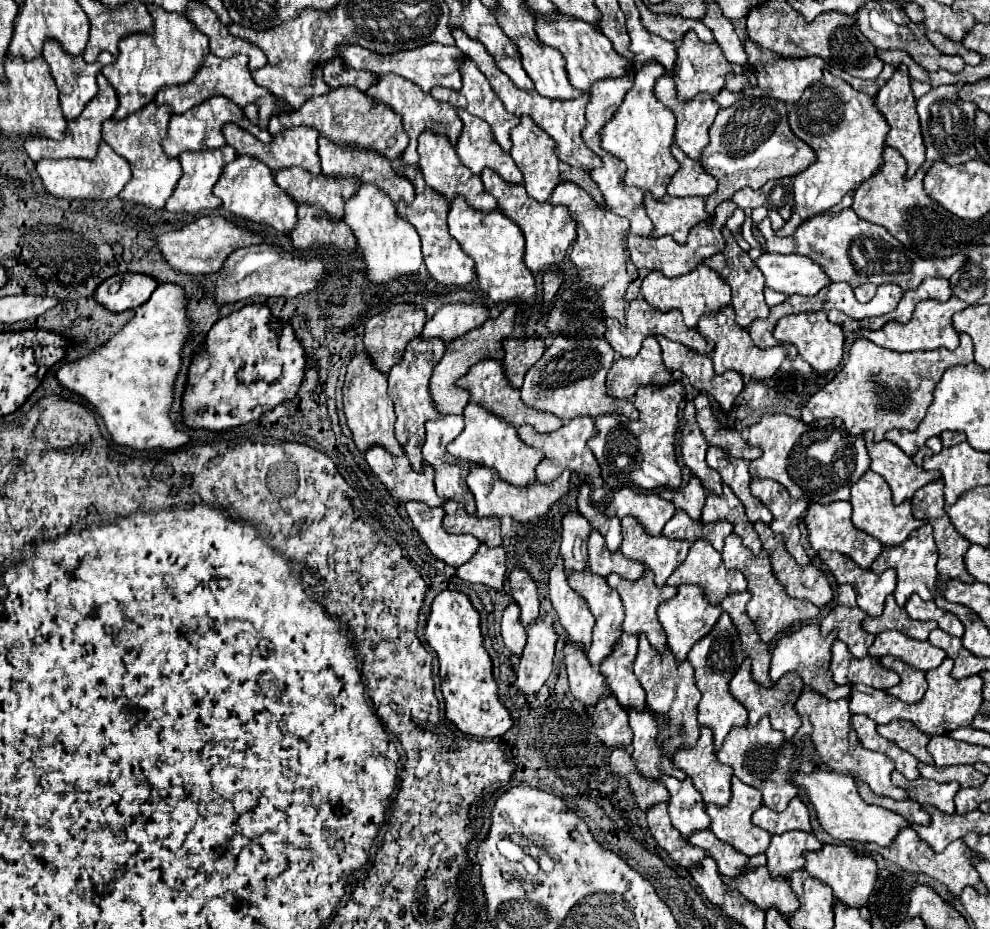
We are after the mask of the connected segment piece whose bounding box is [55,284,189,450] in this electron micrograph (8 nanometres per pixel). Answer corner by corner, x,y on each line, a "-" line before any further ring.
159,284
113,338
89,352
89,356
63,364
55,372
57,382
65,390
85,398
103,416
115,444
133,450
173,450
189,440
189,436
177,430
169,420
173,382
181,368
183,344
189,336
185,304
187,300
177,284

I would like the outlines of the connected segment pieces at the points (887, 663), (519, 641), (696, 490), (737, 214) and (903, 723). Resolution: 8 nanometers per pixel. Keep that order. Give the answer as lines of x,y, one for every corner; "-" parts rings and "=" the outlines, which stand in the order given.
885,656
879,660
885,668
897,672
901,676
901,682
893,688
889,688
889,694
893,694
895,698
903,700
903,702
919,702
925,694
925,688
927,688
927,680
925,680
925,672
921,670
915,670
911,666
907,666
905,662
897,660
897,658
891,658
891,656
=
511,602
505,612
503,612
503,622
501,622
501,636
505,646
515,654
521,656
523,648
525,648
525,628
519,620
519,606
515,602
=
691,478
685,488
679,488
673,492
673,498
669,502
673,502
673,506
677,510
687,512
693,520
699,520
701,508
705,506
705,496
707,494
705,494
701,482
697,478
=
737,208
733,213
733,215
729,217
727,220
727,228
731,231
733,237
735,238
739,246
741,246
741,248
745,250
745,252
748,252
748,250
751,247
742,237
741,230
738,230
742,226
744,220
745,220
744,211
741,210
740,208
=
895,720
895,722
889,722
885,726
877,726
877,732
895,742
899,748
911,752
919,762
925,762
925,764
933,764
933,758
929,756
929,750
927,750
927,744
929,744
929,734
917,730
911,722
907,720

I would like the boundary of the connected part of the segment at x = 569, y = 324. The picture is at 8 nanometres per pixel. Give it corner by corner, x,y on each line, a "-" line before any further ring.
563,182
553,190
551,204
565,206
577,222
577,240
569,254
569,260
577,268
577,278
569,288
555,296
547,314
547,330
553,334
603,338
605,318
625,318
623,298
629,284
629,274
625,268
627,252
623,246
623,236
629,230
629,222
627,218
597,206
595,200
583,192
583,188
571,182

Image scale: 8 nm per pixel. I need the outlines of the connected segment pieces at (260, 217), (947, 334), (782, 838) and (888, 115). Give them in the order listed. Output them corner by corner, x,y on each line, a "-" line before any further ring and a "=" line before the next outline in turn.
237,156
231,164
225,166
219,182
213,188
213,194
223,200
223,208
235,216
245,216
253,224
273,230
277,236
289,236
293,226
297,226
297,206
277,184
273,172
259,160
249,156
=
949,298
947,302
937,302
937,300
929,300
929,302
919,302
913,318
907,324
901,322
887,322
883,328
879,330
861,330
863,338
869,338
871,342
897,350
897,352
913,352
913,350
937,350
937,348
947,348
947,350
955,350
959,346
959,334
951,324
951,316
959,310
967,308
967,304
963,300
953,300
=
783,832
779,836
771,838
771,844
765,852
767,856
767,868
771,876
781,876
789,878
795,870
805,868
805,844
819,846
821,842
807,832
=
899,66
895,70
893,78
875,96
877,110
883,114
883,118
891,126
891,130
887,134
887,146
895,148
905,158
905,162
907,162
905,178
913,178
913,174
925,164
925,144
923,144
923,136
921,136
921,128
919,128
919,116
915,112
915,98
911,94
909,82
911,82
911,78
907,74
907,68

